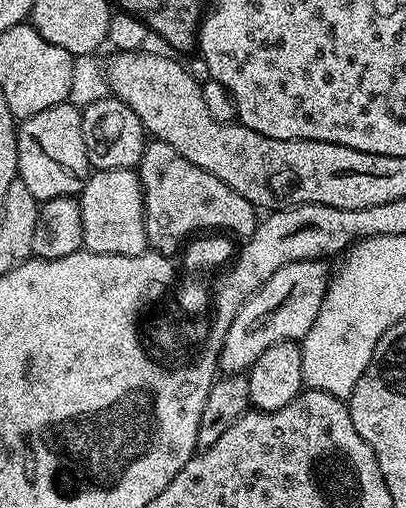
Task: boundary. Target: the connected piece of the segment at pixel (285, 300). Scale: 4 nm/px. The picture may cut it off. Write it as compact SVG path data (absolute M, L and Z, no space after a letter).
M301 260L288 262L288 266L280 266L248 302L232 318L232 326L228 326L228 334L224 334L222 349L218 355L218 366L223 373L245 373L268 350L268 346L276 346L279 342L289 340L300 342L312 330L312 322L316 322L316 314L320 314L320 306L326 297L326 287L330 285L331 269L326 269L327 261Z

